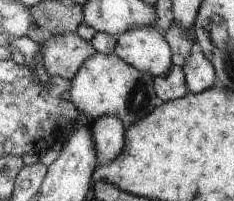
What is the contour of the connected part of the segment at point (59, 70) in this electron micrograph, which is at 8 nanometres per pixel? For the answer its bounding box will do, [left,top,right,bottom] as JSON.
[40,31,98,81]

